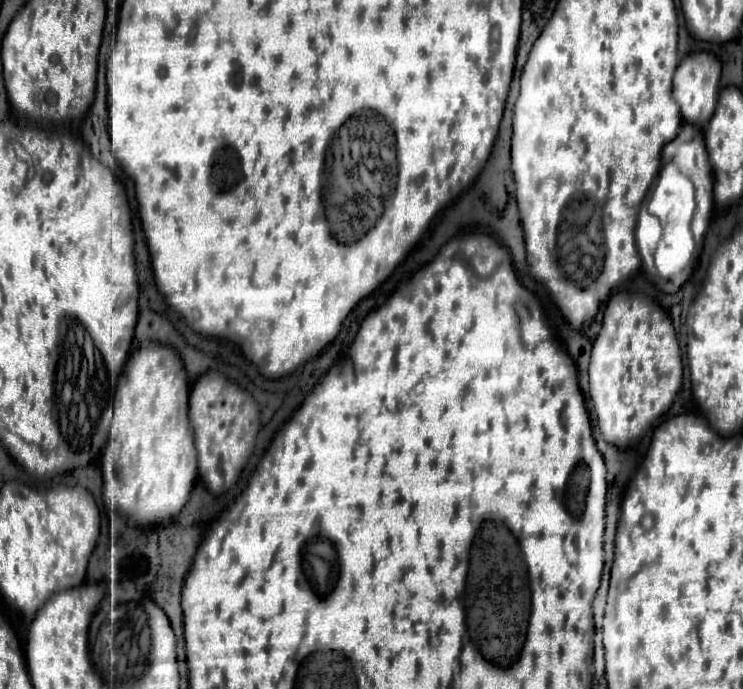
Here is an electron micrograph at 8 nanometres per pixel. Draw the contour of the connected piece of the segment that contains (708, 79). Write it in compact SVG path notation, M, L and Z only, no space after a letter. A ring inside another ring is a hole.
M693 51L687 53L679 67L675 69L675 77L673 77L673 97L681 107L683 119L697 125L697 127L705 127L709 117L713 115L715 103L717 103L717 93L719 93L719 77L721 77L721 63L715 55L705 53L705 51Z

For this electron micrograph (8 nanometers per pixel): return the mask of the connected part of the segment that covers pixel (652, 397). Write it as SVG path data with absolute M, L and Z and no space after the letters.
M615 293L603 311L603 323L593 341L589 363L589 393L597 411L599 431L603 439L621 449L637 441L649 429L649 425L669 409L669 405L675 399L675 393L681 387L681 377L683 363L679 343L675 339L673 323L669 315L663 311L663 307L659 307L653 299L643 295Z

